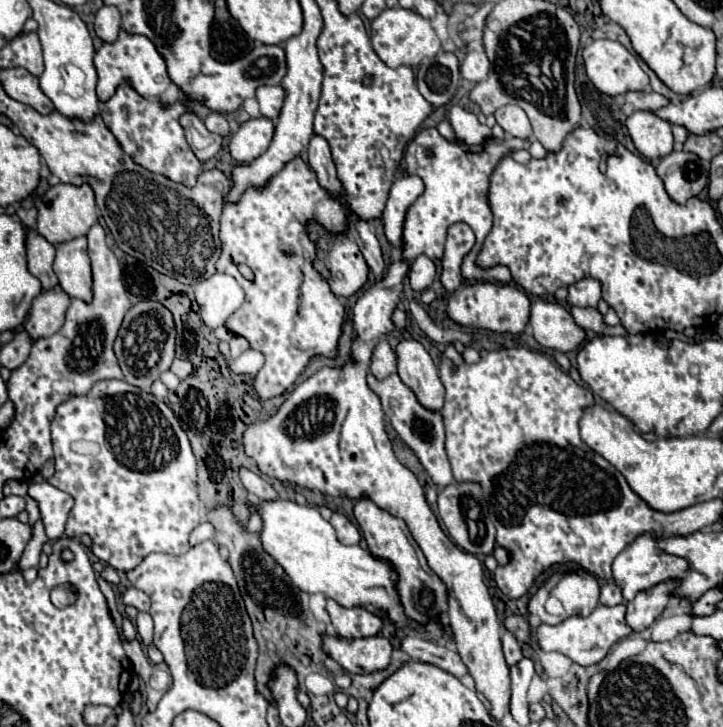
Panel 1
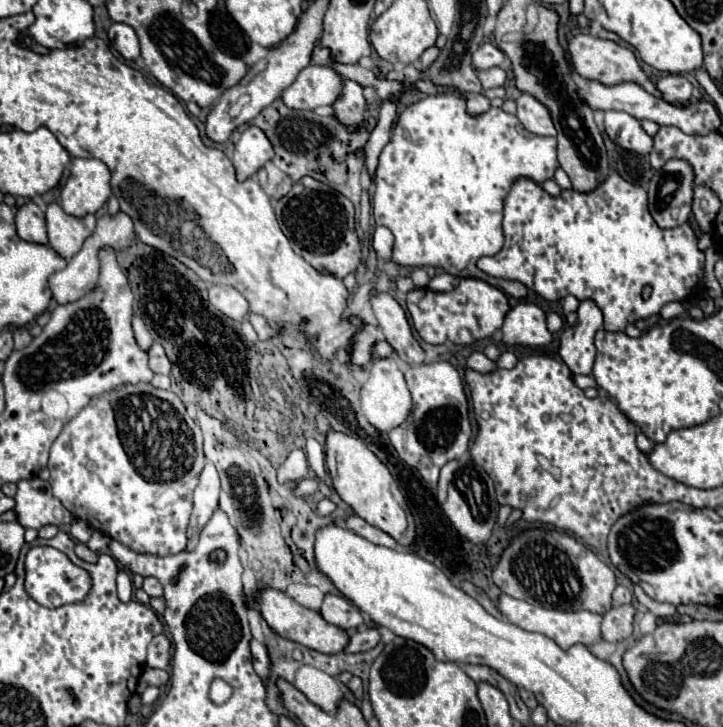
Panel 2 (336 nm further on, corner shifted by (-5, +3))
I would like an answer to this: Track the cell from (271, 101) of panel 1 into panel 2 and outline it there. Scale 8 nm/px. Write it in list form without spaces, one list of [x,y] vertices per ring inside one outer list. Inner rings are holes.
[[[307,65],[281,93],[281,99],[289,109],[315,109],[319,105],[333,105],[339,89],[341,77],[333,69]]]

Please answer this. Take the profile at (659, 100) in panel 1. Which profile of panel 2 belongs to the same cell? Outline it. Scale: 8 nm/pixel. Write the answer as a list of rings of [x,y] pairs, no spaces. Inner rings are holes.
[[[665,75],[661,77],[657,83],[655,83],[657,91],[661,93],[661,97],[669,103],[673,101],[679,101],[679,103],[685,103],[691,99],[691,83],[683,77],[683,75]]]

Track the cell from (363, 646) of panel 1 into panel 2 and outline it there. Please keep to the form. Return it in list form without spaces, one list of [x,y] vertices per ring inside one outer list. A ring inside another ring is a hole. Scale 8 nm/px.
[[[265,589],[263,593],[257,593],[255,599],[253,599],[253,607],[259,609],[263,619],[269,623],[269,627],[275,633],[279,633],[281,637],[285,637],[285,639],[297,641],[297,643],[301,643],[301,645],[305,645],[309,649],[315,649],[319,653],[325,653],[325,655],[337,655],[347,647],[347,641],[349,641],[347,631],[343,631],[337,625],[327,623],[319,613],[301,607],[299,603],[295,603],[291,597],[287,597],[281,591]]]

